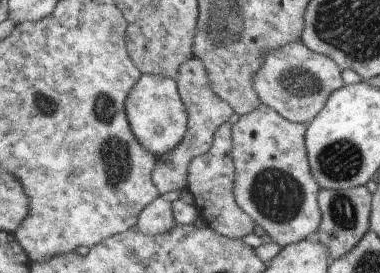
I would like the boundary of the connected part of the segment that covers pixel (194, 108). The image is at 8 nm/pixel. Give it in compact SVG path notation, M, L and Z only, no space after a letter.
M198 58L189 60L181 68L181 74L176 78L181 97L185 101L190 113L190 126L185 139L178 145L178 148L171 151L168 156L157 159L157 167L153 172L154 182L157 184L161 194L172 192L182 188L188 188L189 168L197 156L206 154L214 144L217 130L224 123L234 116L235 110L224 101L223 98L214 90L209 68L207 64Z

